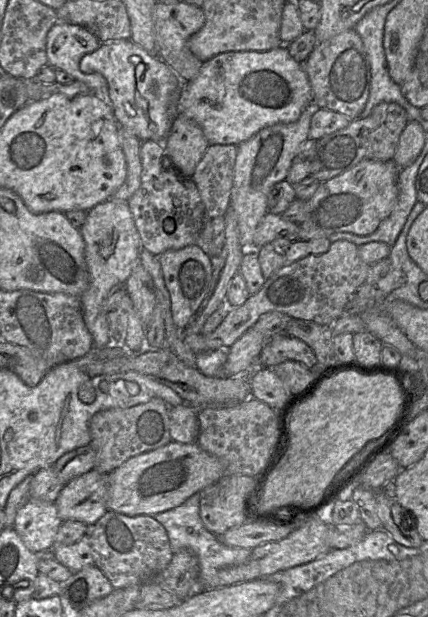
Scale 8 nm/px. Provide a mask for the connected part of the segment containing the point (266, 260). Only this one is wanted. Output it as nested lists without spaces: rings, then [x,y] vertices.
[[[328,238],[310,241],[276,239],[256,250],[263,277],[268,279],[282,267],[288,266],[309,255],[324,254],[329,250]]]

